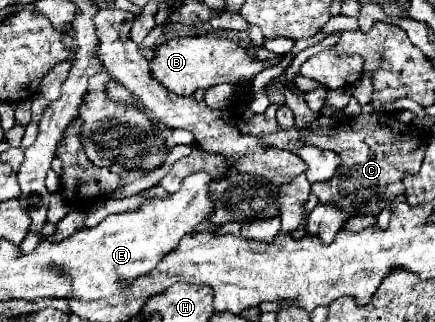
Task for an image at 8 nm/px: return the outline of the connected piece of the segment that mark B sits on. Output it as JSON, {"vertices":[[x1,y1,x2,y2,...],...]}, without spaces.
{"vertices":[[194,35,168,37,154,49,148,65,152,79,156,79,164,89,180,97,190,97,196,93,196,89,210,89,220,83,236,85,240,81,250,81,262,69,268,67,264,61,252,59,246,53,246,49,238,47,230,39,212,39,212,37,194,37]]}

